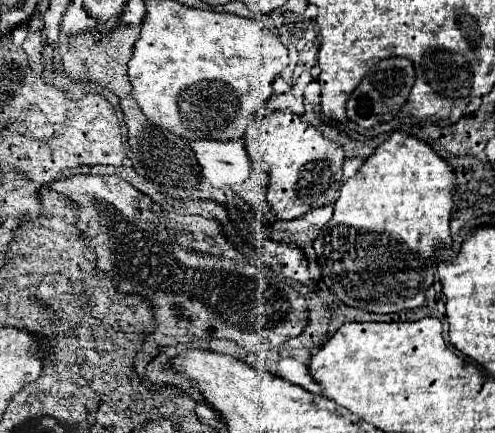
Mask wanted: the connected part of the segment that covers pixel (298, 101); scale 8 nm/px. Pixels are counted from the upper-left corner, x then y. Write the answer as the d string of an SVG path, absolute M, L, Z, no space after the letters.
M291 90L287 94L271 96L267 102L267 112L277 112L277 110L295 110L297 114L303 114L303 94L301 90Z

